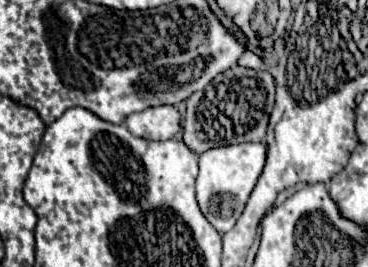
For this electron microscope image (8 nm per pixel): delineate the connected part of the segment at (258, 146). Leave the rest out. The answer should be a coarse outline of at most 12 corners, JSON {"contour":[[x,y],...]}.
{"contour":[[264,142],[200,154],[198,204],[228,232],[264,170]]}

